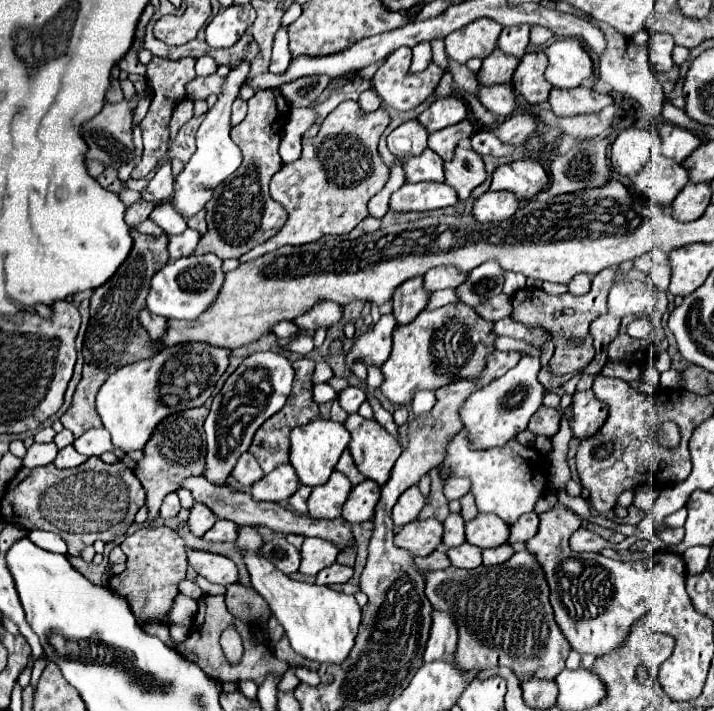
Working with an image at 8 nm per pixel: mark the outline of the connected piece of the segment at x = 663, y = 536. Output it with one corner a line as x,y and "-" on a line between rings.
663,528
657,532
657,538
663,540
667,546
671,546
671,544
679,544
683,540
683,534
685,534
683,528

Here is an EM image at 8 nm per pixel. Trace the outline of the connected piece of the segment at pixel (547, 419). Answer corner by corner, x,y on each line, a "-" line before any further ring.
541,406
541,408
531,416
529,430
531,430
535,436
551,438
551,436
555,436
555,434
559,432
561,416
563,416
563,412
561,412
559,408
545,408
545,406

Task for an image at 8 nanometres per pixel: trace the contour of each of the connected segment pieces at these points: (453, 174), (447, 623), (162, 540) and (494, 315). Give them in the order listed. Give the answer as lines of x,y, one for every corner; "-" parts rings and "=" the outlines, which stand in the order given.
455,148
451,162
445,162
445,184
449,184
461,202
465,202
473,188
485,182
485,164
479,154
467,148
=
433,612
431,636
425,648
425,662
433,660
451,660
457,648
457,628
447,612
=
141,528
121,542
127,554
127,570
111,578
111,590
123,596
139,624
167,622
173,598
179,594
177,584
187,576
187,554
183,538
171,528
=
499,294
499,296
493,296
491,300
475,306
475,312
479,312
479,316
483,316
483,320
487,320
487,322
497,322
511,314
511,300
507,294

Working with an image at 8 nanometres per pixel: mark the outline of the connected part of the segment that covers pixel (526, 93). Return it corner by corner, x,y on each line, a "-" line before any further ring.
543,52
525,54
513,74
515,90
525,98
527,104
541,104
549,98
551,84
545,80
543,72
547,68
547,56

